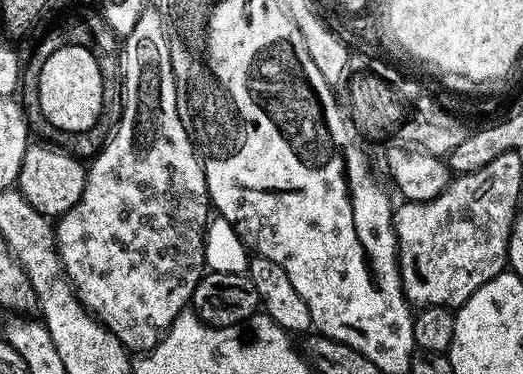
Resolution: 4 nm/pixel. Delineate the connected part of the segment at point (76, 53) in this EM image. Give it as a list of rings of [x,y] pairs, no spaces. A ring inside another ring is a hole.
[[[84,44],[74,45],[62,46],[52,52],[48,60],[44,60],[44,68],[40,68],[40,76],[36,79],[38,106],[53,129],[84,132],[92,128],[100,116],[104,88],[96,56],[92,56],[92,52]]]

